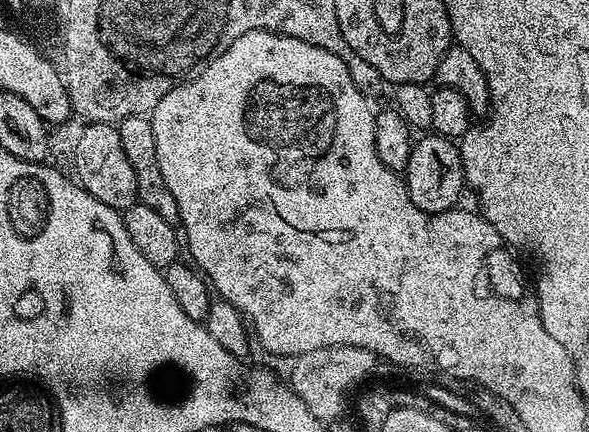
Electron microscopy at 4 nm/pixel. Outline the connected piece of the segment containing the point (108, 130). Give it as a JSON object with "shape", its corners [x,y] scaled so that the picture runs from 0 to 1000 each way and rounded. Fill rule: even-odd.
{"shape":[[[156,282],[141,289],[132,310],[132,331],[126,338],[126,394],[129,419],[141,431],[170,472],[183,472],[187,486],[212,491],[217,481],[236,475],[231,444],[231,398],[224,398],[224,380],[217,380],[217,359],[211,352],[211,333],[204,333],[204,306],[199,289],[183,282]]]}

